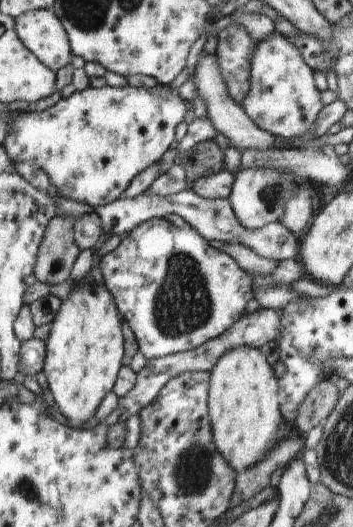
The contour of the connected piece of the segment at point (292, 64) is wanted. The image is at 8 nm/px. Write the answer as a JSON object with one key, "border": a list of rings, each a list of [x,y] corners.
{"border":[[[274,31],[256,44],[251,60],[250,90],[241,106],[258,128],[272,136],[293,140],[301,138],[323,108],[314,80],[314,72],[303,61],[299,50],[288,38]]]}

